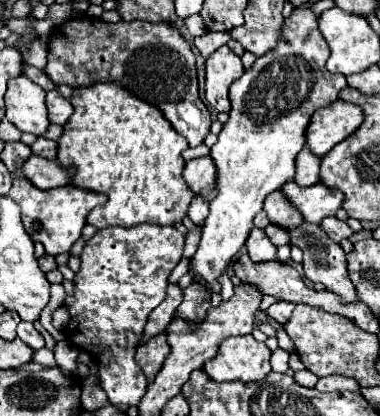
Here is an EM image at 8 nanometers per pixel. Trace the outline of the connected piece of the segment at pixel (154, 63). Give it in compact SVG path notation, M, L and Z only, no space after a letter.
M72 16L52 28L44 72L50 74L54 84L72 88L118 80L126 90L160 108L174 130L188 138L192 148L202 144L210 132L212 118L198 96L194 52L180 32L168 24L148 24L140 20L108 24L100 18Z

